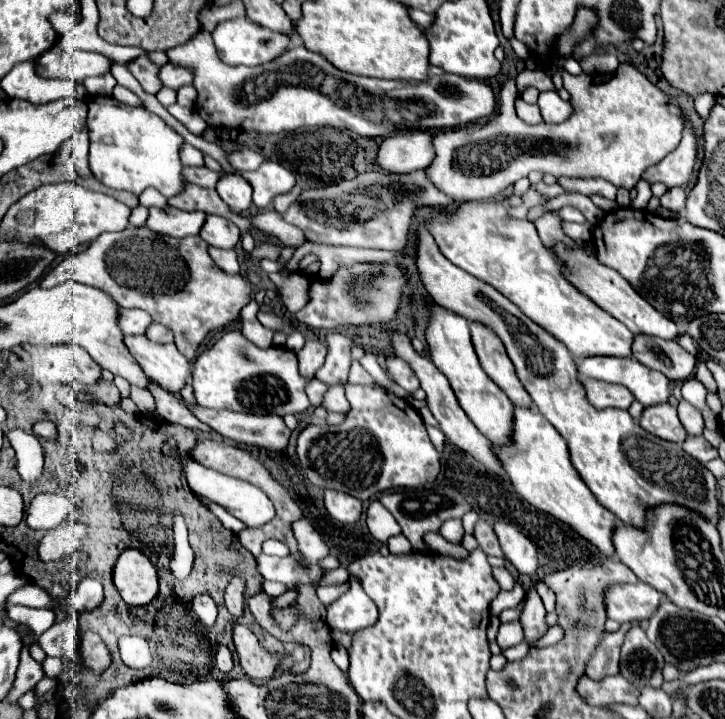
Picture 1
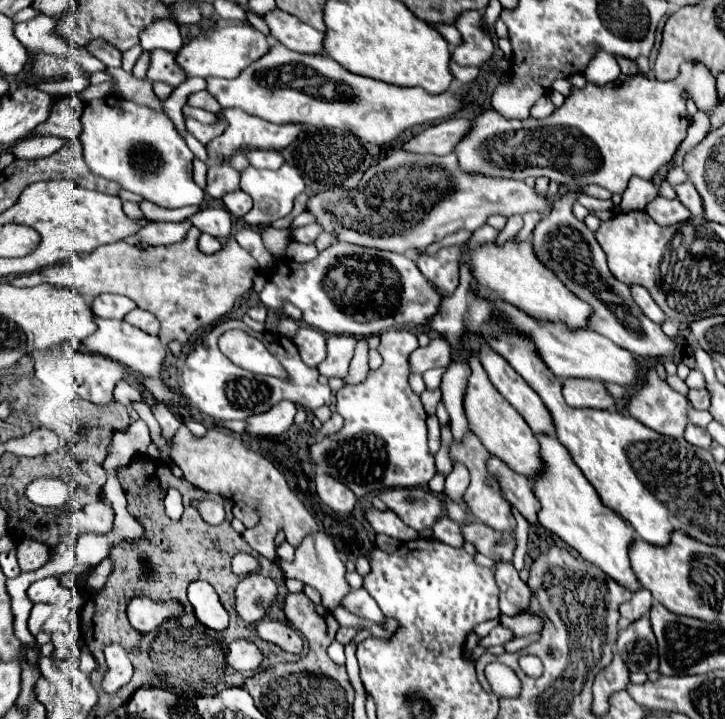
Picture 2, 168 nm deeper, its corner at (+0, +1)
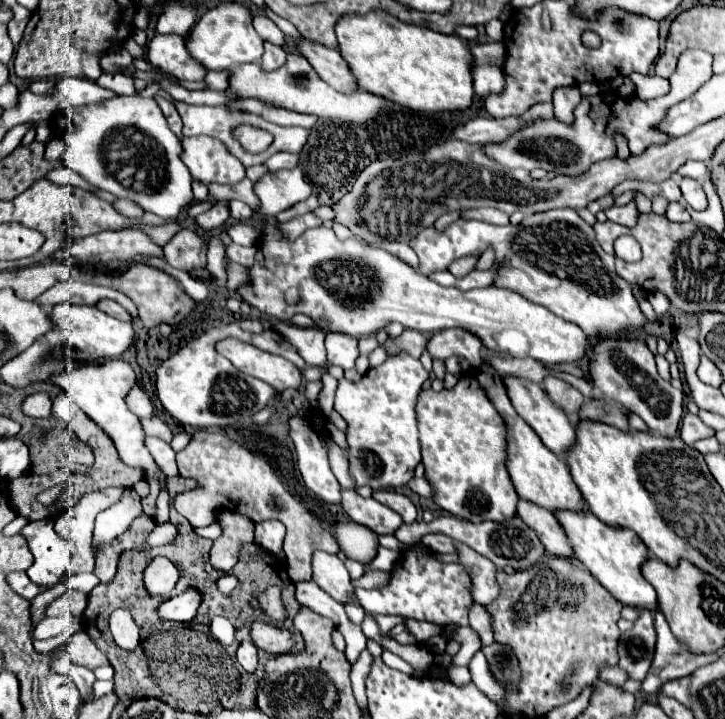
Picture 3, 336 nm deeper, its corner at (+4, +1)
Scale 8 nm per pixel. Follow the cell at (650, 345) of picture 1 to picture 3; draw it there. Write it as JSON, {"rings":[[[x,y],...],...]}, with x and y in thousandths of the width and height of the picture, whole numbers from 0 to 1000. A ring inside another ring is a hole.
{"rings":[[[783,288],[723,302],[717,313],[687,316],[665,307],[629,307],[612,324],[601,324],[593,316],[566,338],[579,357],[577,377],[582,382],[615,377],[626,360],[668,352],[673,341],[681,344],[684,363],[695,369],[681,391],[684,399],[717,405],[734,421],[750,424],[761,435],[803,455],[814,471],[852,469],[858,460],[891,452],[869,394],[861,394],[847,377],[847,357],[822,338],[817,316]]]}

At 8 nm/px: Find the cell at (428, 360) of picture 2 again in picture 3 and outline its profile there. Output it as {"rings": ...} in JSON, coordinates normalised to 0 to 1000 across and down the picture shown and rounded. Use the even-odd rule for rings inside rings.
{"rings":[[[632,458],[604,460],[590,474],[590,491],[596,494],[596,499],[612,502],[623,494],[637,494],[651,505],[651,510],[665,508],[662,485],[665,485],[665,477],[654,466],[646,466],[646,460],[632,460]]]}

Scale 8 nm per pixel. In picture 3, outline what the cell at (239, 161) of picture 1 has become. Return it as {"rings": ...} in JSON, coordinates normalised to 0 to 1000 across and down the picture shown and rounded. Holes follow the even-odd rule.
{"rings":[[[381,213],[364,229],[370,232],[370,238],[381,238],[381,235],[403,235],[403,232],[408,232],[408,227],[411,227],[411,216],[406,216],[406,213]]]}

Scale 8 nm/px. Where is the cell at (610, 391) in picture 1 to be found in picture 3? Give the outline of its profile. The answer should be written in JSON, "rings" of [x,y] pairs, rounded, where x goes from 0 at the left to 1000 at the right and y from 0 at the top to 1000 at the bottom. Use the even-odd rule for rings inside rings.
{"rings":[[[767,524],[750,527],[750,544],[767,563],[772,563],[781,572],[783,580],[794,580],[800,566],[808,561],[808,552],[797,541]]]}

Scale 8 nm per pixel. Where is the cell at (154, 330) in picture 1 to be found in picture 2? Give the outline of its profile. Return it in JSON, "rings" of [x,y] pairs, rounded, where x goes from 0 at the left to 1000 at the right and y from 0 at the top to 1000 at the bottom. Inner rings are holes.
{"rings":[[[190,427],[185,433],[179,433],[171,441],[171,446],[177,446],[179,452],[185,452],[185,455],[190,455],[190,458],[207,463],[207,466],[218,466],[218,458],[221,458],[215,441],[207,433],[199,433],[199,430],[190,430]]]}

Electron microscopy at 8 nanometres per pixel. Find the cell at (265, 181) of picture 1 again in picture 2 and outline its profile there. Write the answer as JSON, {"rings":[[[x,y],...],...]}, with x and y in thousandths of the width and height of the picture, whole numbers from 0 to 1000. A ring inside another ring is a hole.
{"rings":[[[389,229],[386,235],[375,238],[375,235],[350,235],[342,232],[339,238],[334,238],[334,257],[331,257],[348,277],[350,277],[350,288],[348,293],[342,293],[337,299],[337,307],[342,313],[372,313],[375,307],[394,302],[403,293],[403,282],[406,277],[419,268],[419,249],[414,243],[414,238],[403,229]]]}

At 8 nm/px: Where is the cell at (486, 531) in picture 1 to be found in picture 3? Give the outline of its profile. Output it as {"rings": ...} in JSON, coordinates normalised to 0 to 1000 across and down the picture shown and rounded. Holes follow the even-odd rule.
{"rings":[[[610,716],[610,719],[601,719],[596,727],[574,725],[568,730],[554,730],[552,739],[546,739],[546,750],[557,758],[574,758],[590,741],[612,741],[632,755],[643,755],[662,772],[679,777],[684,783],[684,789],[690,789],[690,791],[698,786],[703,786],[709,791],[723,791],[723,789],[739,786],[748,780],[748,769],[750,769],[750,761],[739,750],[739,741],[731,733],[723,733],[723,727],[714,719],[709,719],[706,725],[695,725],[695,727],[679,727],[679,725],[648,727],[648,725],[637,725],[634,719],[626,719],[626,716],[615,716],[615,719]]]}

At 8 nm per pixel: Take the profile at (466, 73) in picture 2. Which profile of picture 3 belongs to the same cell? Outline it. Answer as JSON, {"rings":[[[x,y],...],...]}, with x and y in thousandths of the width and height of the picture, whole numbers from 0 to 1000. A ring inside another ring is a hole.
{"rings":[[[654,90],[651,110],[654,110],[654,127],[665,138],[673,135],[676,129],[690,129],[695,121],[692,96],[684,90]]]}

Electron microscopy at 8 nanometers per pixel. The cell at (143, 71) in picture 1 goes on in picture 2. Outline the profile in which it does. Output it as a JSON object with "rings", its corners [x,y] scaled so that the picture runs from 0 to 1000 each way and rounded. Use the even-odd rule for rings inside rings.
{"rings":[[[210,71],[207,96],[204,96],[204,113],[226,113],[237,121],[246,121],[251,113],[257,113],[259,104],[248,99],[248,90],[243,88],[243,74],[234,71]]]}

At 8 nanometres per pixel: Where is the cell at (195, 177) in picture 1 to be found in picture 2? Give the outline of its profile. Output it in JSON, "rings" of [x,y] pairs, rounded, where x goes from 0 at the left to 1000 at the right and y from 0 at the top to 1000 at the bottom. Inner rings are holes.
{"rings":[[[292,229],[287,232],[287,257],[284,266],[295,277],[306,277],[314,266],[331,263],[331,241],[317,229]]]}

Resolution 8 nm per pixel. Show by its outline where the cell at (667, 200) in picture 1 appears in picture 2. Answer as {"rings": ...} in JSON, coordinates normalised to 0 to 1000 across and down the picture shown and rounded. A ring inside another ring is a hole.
{"rings":[[[946,252],[941,257],[932,257],[932,268],[935,268],[938,282],[943,288],[949,288],[954,299],[971,299],[971,285],[968,285],[966,268],[960,266],[960,260],[954,260],[952,252]]]}

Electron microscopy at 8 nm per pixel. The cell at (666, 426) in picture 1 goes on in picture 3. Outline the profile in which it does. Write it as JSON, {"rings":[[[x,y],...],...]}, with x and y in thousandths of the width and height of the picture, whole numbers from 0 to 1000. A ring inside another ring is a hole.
{"rings":[[[839,471],[839,477],[822,477],[822,499],[814,508],[814,527],[828,549],[844,555],[880,580],[888,583],[899,602],[913,608],[930,608],[943,580],[943,547],[916,530],[902,505],[902,494],[883,471]]]}

